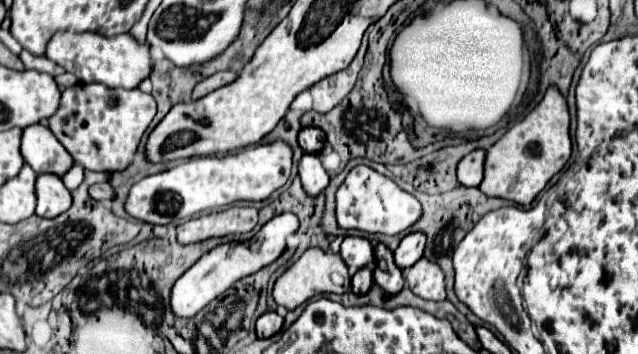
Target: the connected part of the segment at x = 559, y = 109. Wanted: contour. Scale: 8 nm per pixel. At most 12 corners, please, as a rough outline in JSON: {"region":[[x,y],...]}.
{"region":[[550,86],[484,160],[482,194],[528,206],[572,152]]}

